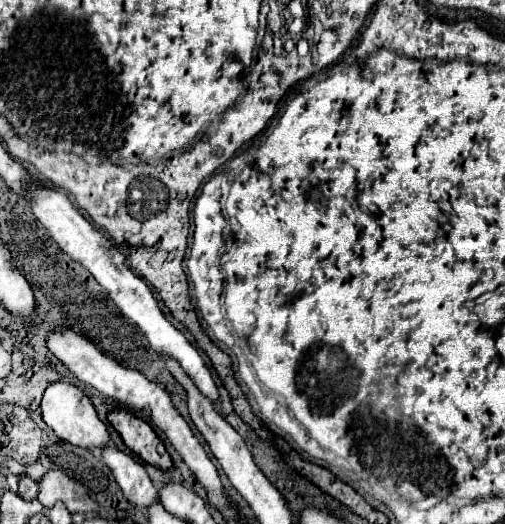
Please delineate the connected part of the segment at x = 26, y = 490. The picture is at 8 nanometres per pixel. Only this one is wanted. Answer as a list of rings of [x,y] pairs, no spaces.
[[[20,475],[20,481],[18,481],[18,495],[24,497],[26,501],[32,501],[32,499],[36,497],[36,493],[38,493],[36,481],[32,481],[32,479],[26,477],[26,475]]]

